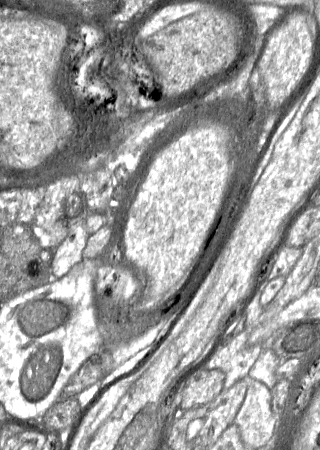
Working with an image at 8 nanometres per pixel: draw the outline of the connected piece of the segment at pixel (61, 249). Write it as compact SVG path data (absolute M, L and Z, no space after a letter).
M85 222L74 223L65 239L53 250L51 261L51 279L59 279L83 259L89 234Z

